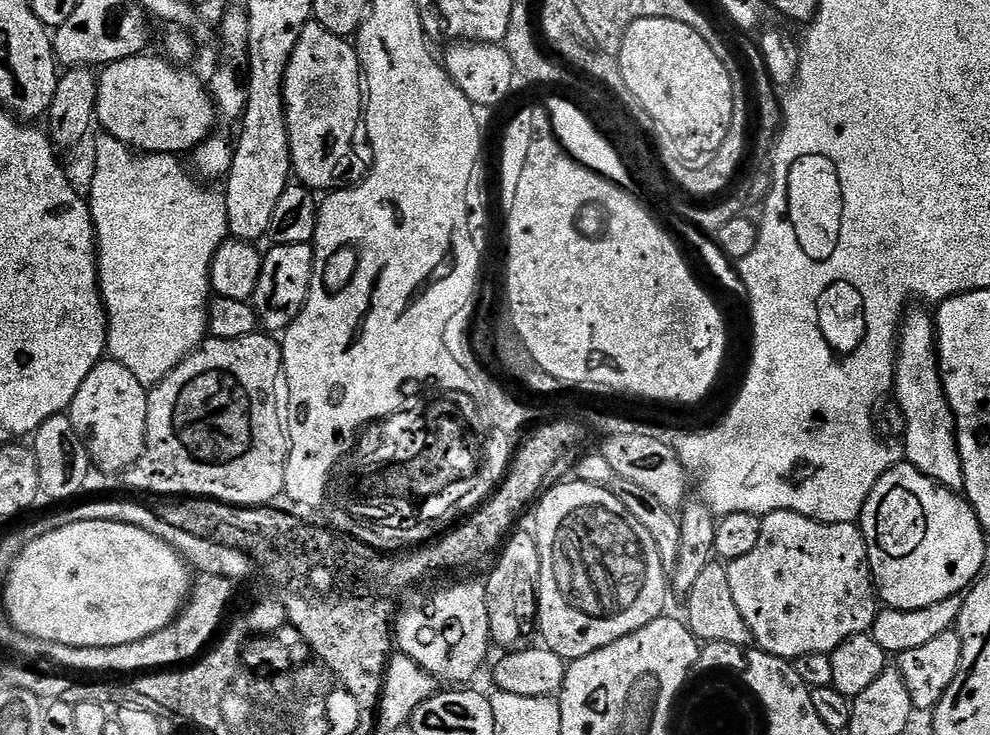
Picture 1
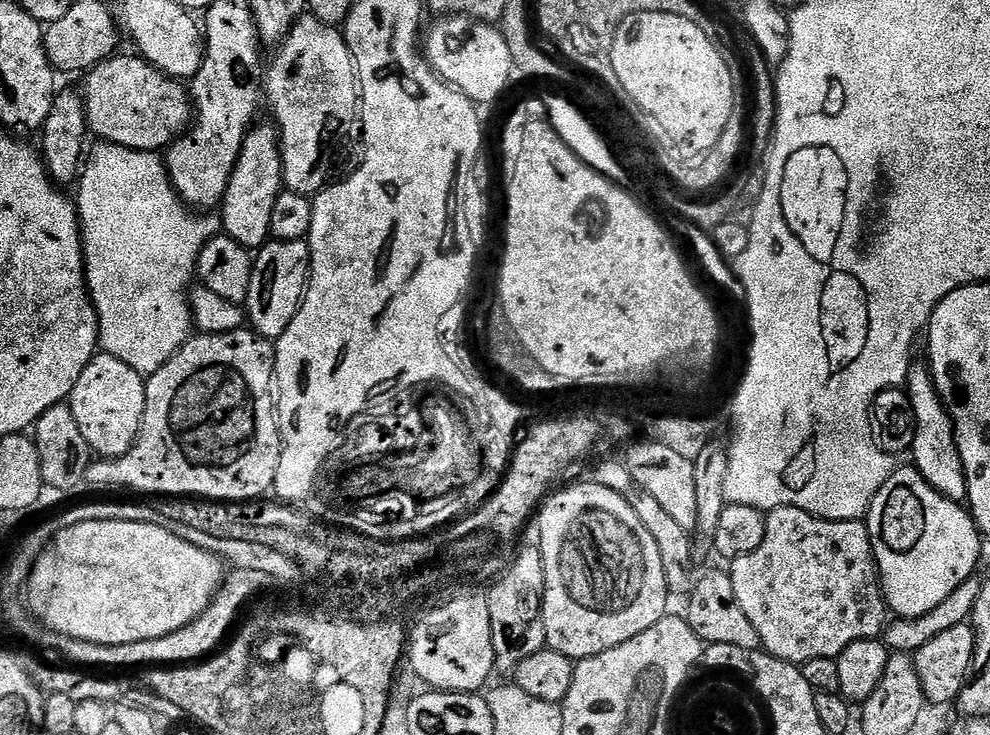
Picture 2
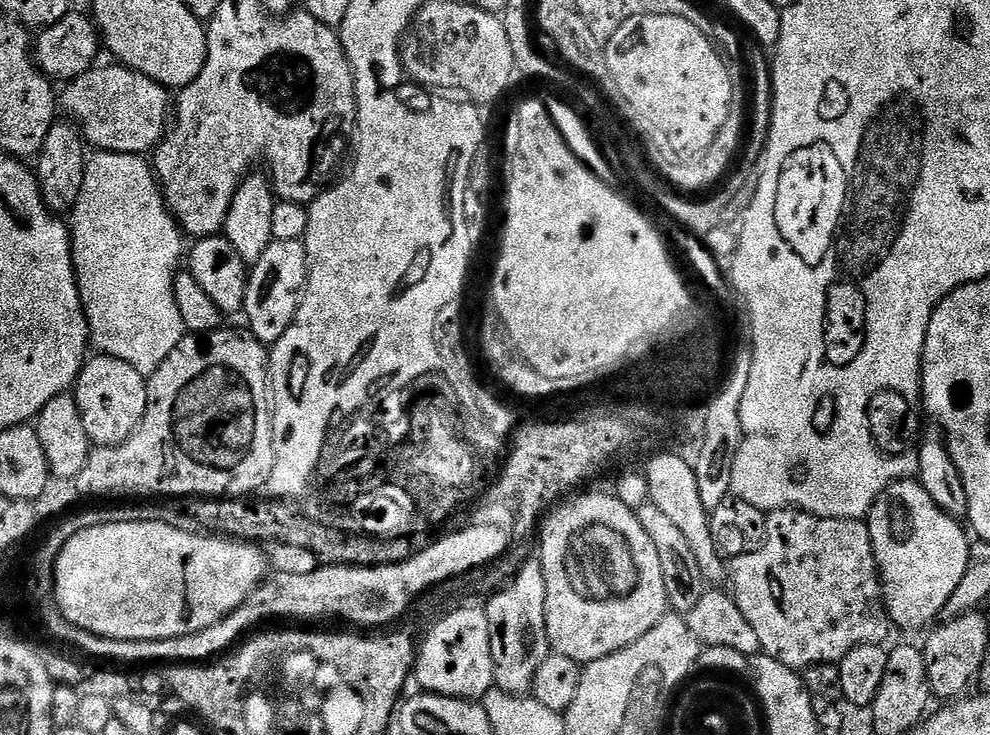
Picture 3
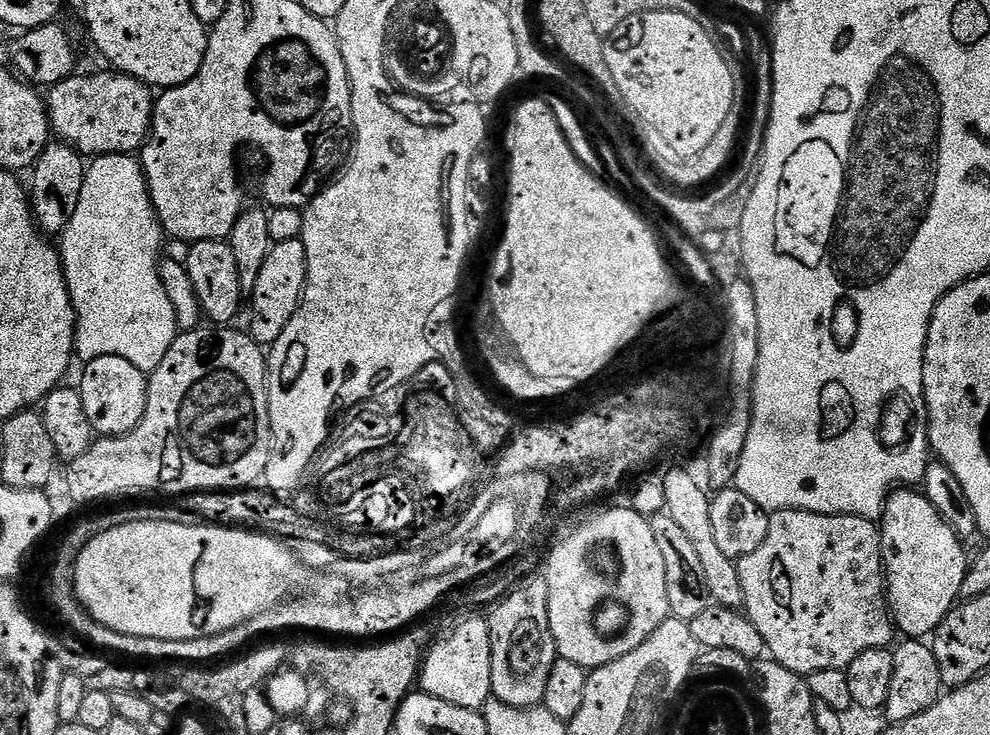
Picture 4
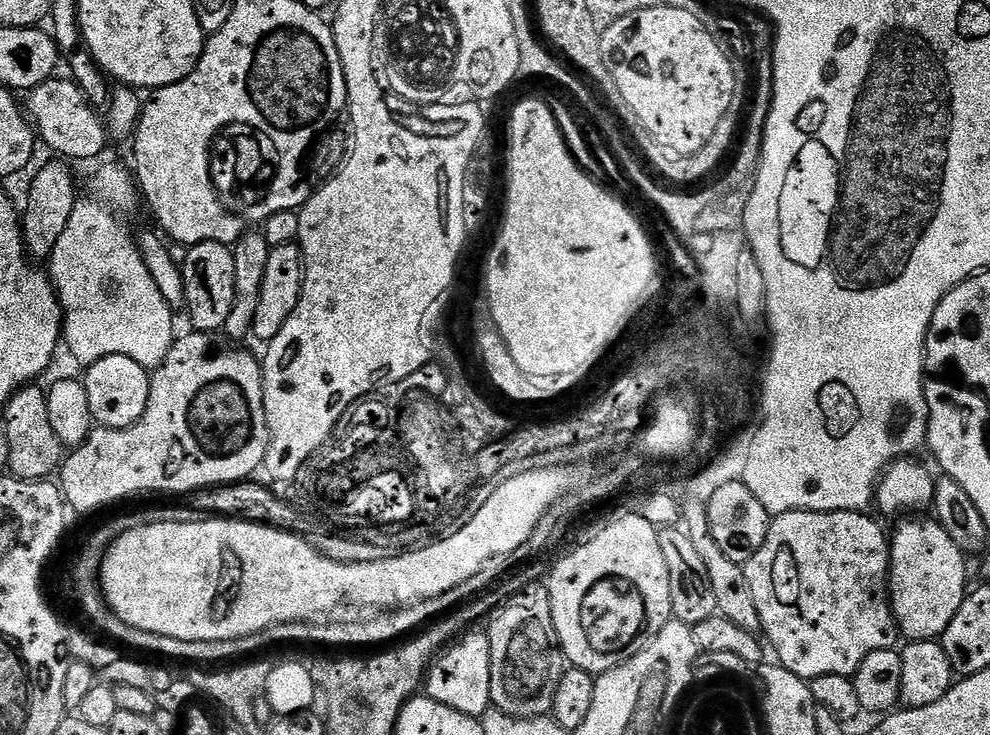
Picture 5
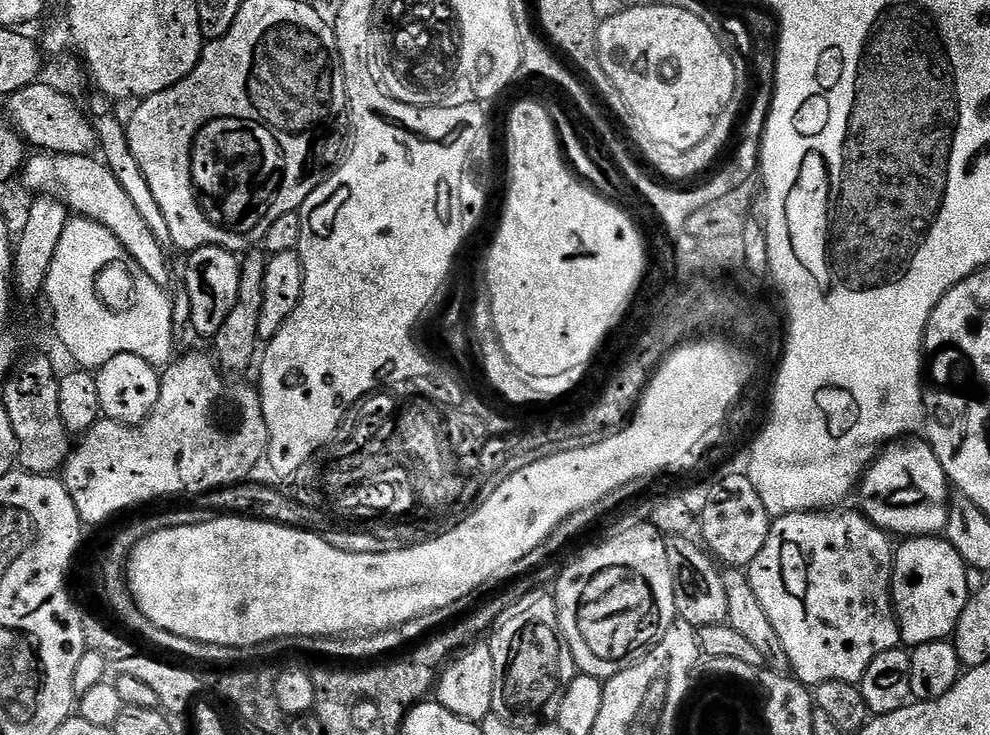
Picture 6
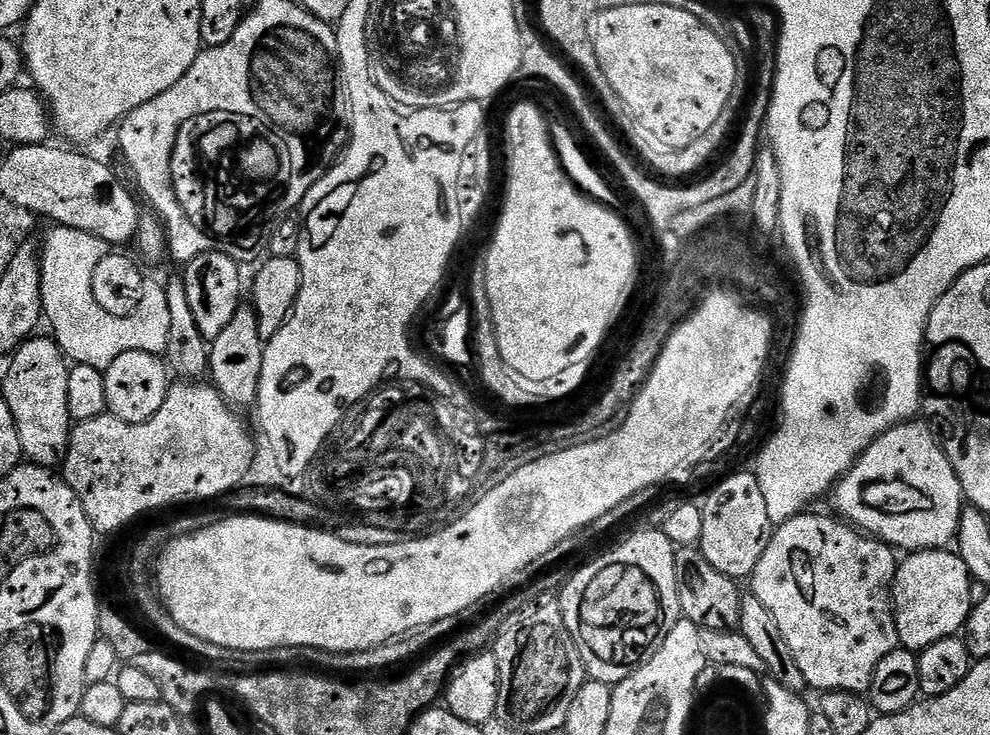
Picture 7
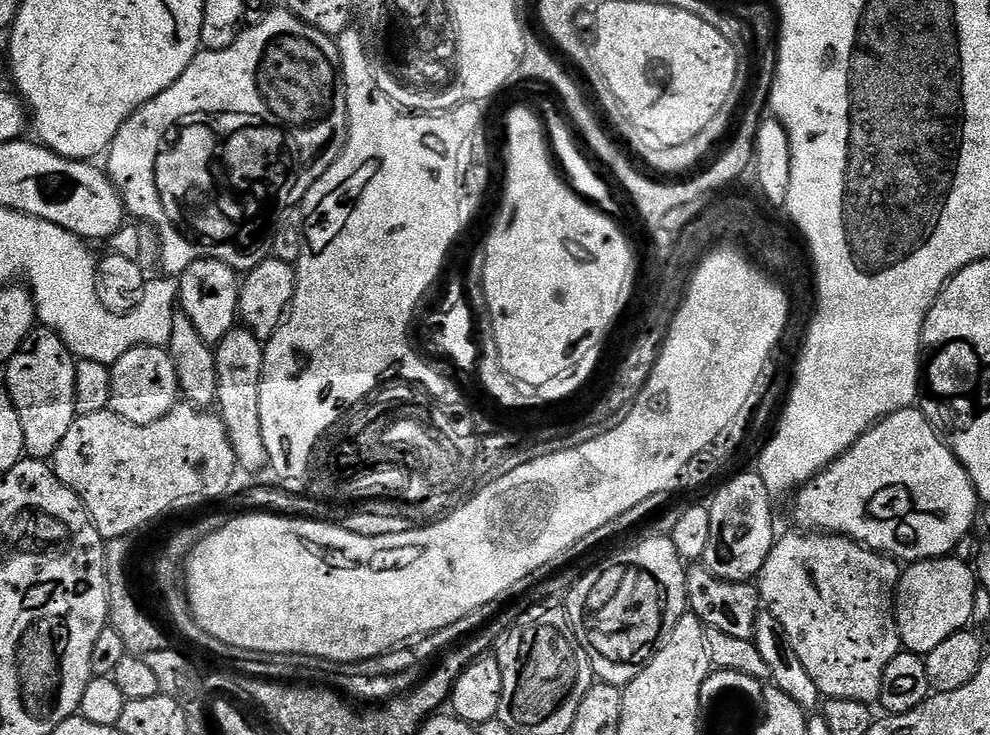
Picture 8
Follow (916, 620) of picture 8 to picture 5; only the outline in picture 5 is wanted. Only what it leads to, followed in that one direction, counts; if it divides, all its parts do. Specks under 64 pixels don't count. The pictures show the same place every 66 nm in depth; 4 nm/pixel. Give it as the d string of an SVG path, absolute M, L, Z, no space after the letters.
M904 518L899 521L900 525L896 528L896 533L890 536L890 599L892 602L892 615L896 618L896 627L909 641L914 640L935 640L946 630L946 626L950 626L950 621L954 618L954 614L958 614L958 606L962 606L966 595L968 584L968 568L964 565L966 554L956 543L954 538L950 538L950 534L946 534L946 530L941 524L936 523L935 519L916 520L920 518Z

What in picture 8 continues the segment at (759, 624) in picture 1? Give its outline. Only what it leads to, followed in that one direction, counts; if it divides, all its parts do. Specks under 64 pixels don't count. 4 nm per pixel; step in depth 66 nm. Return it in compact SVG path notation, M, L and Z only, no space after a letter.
M791 530L777 539L776 545L770 550L770 558L766 558L766 566L762 566L758 577L758 591L763 607L778 622L782 622L782 630L802 666L806 666L806 674L814 678L814 686L818 686L821 697L833 700L834 698L850 699L869 706L875 705L880 698L882 690L882 674L886 674L886 666L898 653L902 651L900 631L896 625L896 587L900 584L901 565L890 556L881 556L878 552L871 552L863 544L857 544L854 540L848 540L845 536L821 534L807 530Z

